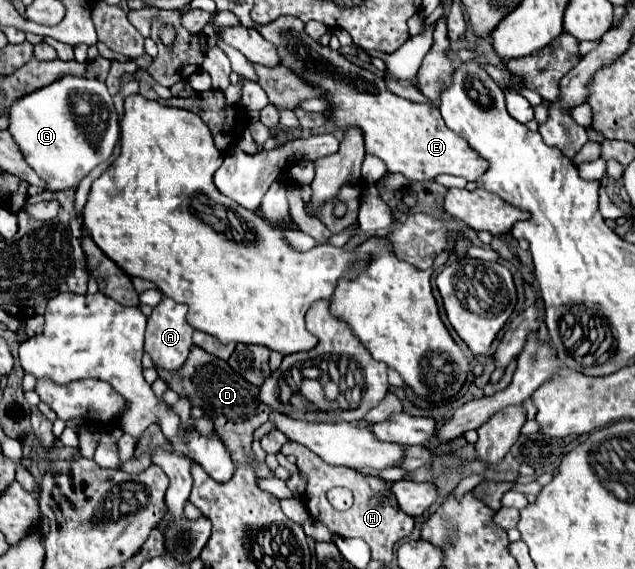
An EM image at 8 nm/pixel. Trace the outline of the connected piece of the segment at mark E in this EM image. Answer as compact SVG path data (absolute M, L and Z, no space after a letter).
M279 17L269 25L257 25L257 31L277 45L283 65L291 67L311 85L323 87L327 99L333 103L333 111L327 113L327 117L335 119L343 131L349 125L359 127L365 135L365 151L379 157L387 165L387 171L403 173L411 181L429 181L441 173L463 177L467 181L481 179L481 173L485 173L489 165L469 149L469 143L463 137L457 137L445 125L437 107L393 95L383 77L353 65L339 51L315 43L303 31L303 25L305 23L297 17Z

